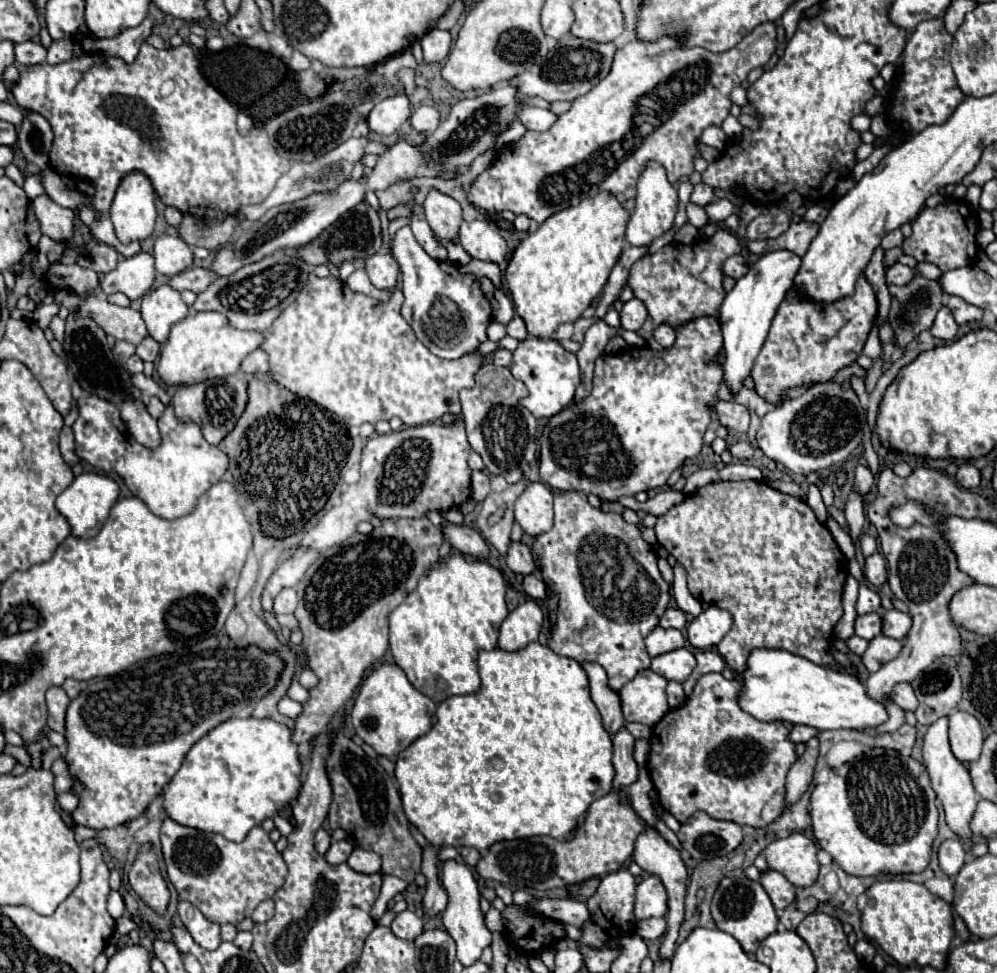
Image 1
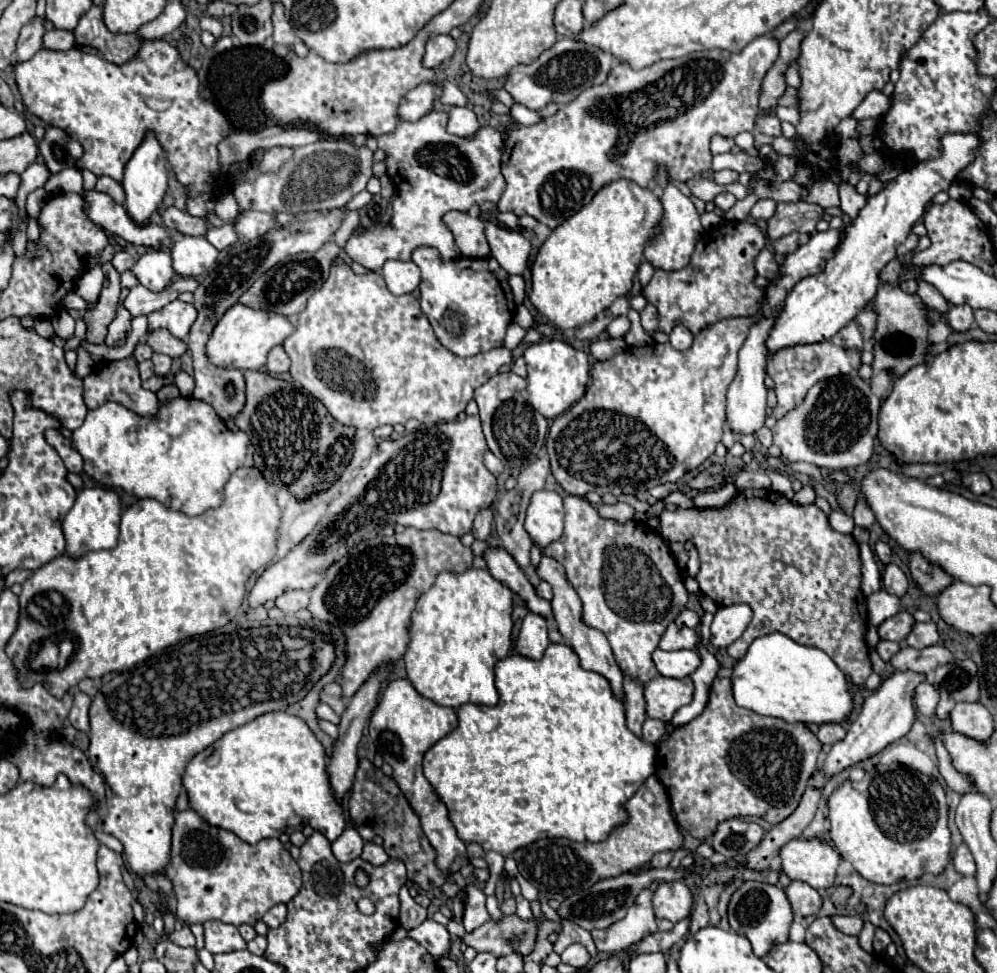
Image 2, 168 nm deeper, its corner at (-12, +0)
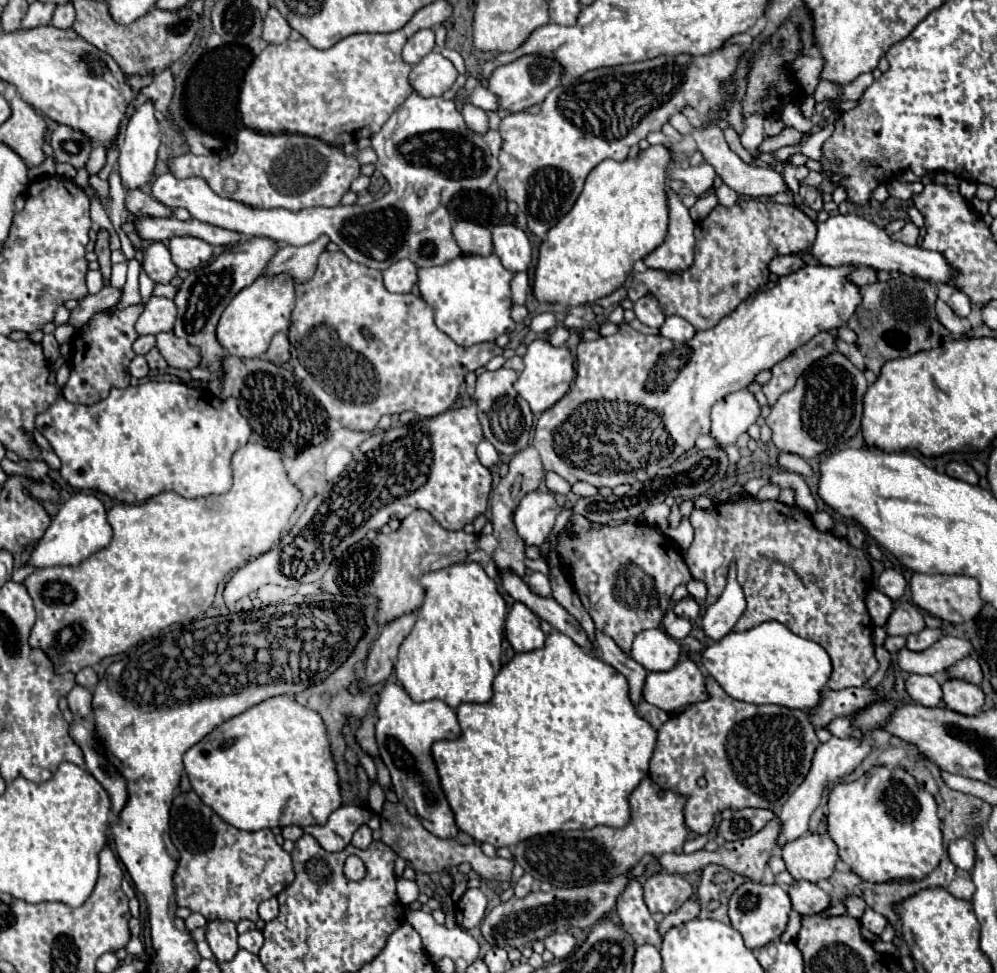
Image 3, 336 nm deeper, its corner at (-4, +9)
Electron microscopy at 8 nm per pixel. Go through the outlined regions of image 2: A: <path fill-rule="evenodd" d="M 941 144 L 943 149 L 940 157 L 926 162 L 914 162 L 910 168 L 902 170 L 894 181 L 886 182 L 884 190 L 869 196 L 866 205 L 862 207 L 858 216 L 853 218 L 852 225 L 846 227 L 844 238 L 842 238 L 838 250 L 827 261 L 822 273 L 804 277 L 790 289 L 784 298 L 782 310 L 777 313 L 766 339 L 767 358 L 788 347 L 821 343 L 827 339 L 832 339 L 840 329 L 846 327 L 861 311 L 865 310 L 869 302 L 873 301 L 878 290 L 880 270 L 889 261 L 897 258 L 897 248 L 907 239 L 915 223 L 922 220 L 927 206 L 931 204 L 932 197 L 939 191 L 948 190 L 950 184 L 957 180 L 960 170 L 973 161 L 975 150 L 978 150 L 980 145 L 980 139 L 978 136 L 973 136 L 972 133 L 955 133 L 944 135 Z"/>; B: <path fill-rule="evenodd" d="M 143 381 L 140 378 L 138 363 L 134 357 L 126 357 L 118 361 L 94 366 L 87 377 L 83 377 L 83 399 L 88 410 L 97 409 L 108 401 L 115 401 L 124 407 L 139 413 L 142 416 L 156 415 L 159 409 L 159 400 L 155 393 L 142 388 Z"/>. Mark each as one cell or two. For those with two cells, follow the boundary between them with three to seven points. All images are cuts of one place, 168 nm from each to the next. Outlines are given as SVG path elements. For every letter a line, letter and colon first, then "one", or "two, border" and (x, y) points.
A: one
B: one

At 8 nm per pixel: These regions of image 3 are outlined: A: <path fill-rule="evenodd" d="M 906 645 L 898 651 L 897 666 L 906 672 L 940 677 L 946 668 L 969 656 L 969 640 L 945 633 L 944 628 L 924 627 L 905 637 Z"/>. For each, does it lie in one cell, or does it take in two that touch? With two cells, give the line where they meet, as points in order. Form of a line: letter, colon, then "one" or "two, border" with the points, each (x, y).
A: two, border (945, 633), (930, 646), (920, 651), (904, 647)

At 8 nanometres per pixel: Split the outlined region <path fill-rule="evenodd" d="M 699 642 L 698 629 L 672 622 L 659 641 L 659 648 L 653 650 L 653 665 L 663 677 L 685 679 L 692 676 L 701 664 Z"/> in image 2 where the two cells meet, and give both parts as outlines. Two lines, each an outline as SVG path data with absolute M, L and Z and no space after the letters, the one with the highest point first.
M675 622L668 625L664 636L659 641L659 649L664 651L698 650L700 634L698 629L679 626Z
M656 648L651 657L658 673L672 679L692 676L701 664L698 650L664 651Z

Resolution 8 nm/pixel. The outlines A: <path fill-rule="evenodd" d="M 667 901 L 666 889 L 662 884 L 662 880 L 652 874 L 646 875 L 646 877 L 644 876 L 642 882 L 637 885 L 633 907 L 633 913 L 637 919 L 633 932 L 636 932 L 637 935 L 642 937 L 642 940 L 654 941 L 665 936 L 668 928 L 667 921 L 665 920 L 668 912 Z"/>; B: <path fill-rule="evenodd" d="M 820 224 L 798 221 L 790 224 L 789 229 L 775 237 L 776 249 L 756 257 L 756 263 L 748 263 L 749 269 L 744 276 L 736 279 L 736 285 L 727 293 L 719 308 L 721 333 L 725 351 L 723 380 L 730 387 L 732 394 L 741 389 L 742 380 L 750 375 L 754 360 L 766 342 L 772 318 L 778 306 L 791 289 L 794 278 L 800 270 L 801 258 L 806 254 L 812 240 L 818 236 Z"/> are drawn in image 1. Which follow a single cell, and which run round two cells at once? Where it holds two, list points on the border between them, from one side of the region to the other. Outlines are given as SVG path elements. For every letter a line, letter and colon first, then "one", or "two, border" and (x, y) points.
A: two, border (664, 918), (658, 916), (637, 920)
B: two, border (777, 250), (786, 248), (801, 257)

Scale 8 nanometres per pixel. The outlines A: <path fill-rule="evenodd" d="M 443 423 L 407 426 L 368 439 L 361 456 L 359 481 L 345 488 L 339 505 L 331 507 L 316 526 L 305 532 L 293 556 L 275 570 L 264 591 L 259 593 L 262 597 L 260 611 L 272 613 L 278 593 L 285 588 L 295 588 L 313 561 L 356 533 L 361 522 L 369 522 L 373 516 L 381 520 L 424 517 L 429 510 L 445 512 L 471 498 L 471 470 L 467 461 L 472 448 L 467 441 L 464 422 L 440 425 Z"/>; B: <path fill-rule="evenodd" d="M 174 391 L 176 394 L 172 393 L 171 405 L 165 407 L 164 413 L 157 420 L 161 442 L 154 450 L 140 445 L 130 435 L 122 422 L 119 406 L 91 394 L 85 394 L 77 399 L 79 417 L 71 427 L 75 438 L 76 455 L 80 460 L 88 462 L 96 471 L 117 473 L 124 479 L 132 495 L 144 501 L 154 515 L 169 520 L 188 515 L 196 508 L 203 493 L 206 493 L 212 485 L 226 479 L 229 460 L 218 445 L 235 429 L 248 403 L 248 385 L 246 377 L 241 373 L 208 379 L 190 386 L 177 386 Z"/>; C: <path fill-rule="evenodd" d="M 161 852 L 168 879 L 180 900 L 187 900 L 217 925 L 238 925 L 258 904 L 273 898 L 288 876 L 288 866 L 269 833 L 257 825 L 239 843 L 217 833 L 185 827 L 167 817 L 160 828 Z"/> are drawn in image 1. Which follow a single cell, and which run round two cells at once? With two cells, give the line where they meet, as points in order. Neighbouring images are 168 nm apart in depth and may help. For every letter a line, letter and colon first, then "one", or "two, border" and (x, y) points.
A: one
B: two, border (171, 405), (173, 413), (181, 422), (196, 424), (203, 438), (210, 444), (217, 446)
C: one

